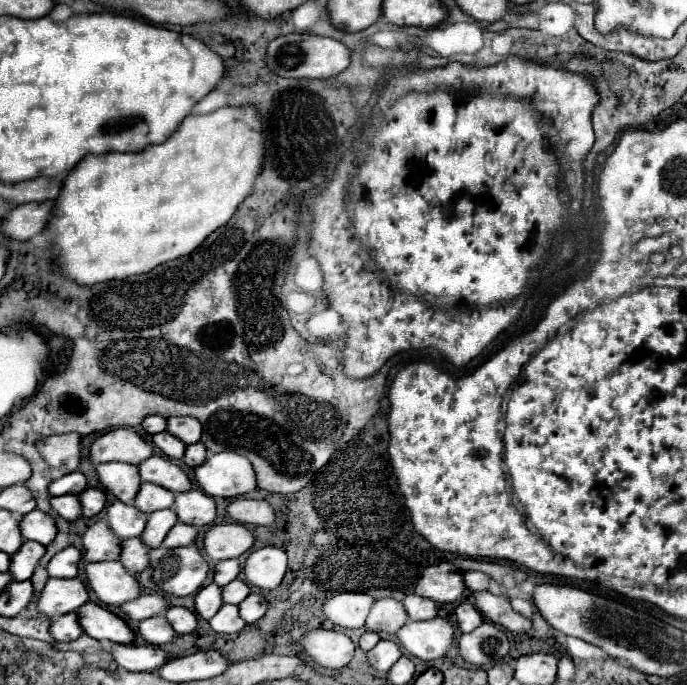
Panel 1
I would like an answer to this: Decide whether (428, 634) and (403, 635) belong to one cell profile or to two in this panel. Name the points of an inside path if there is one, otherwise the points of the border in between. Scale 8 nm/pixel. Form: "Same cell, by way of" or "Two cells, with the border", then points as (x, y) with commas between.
Same cell, by way of (416, 634)

